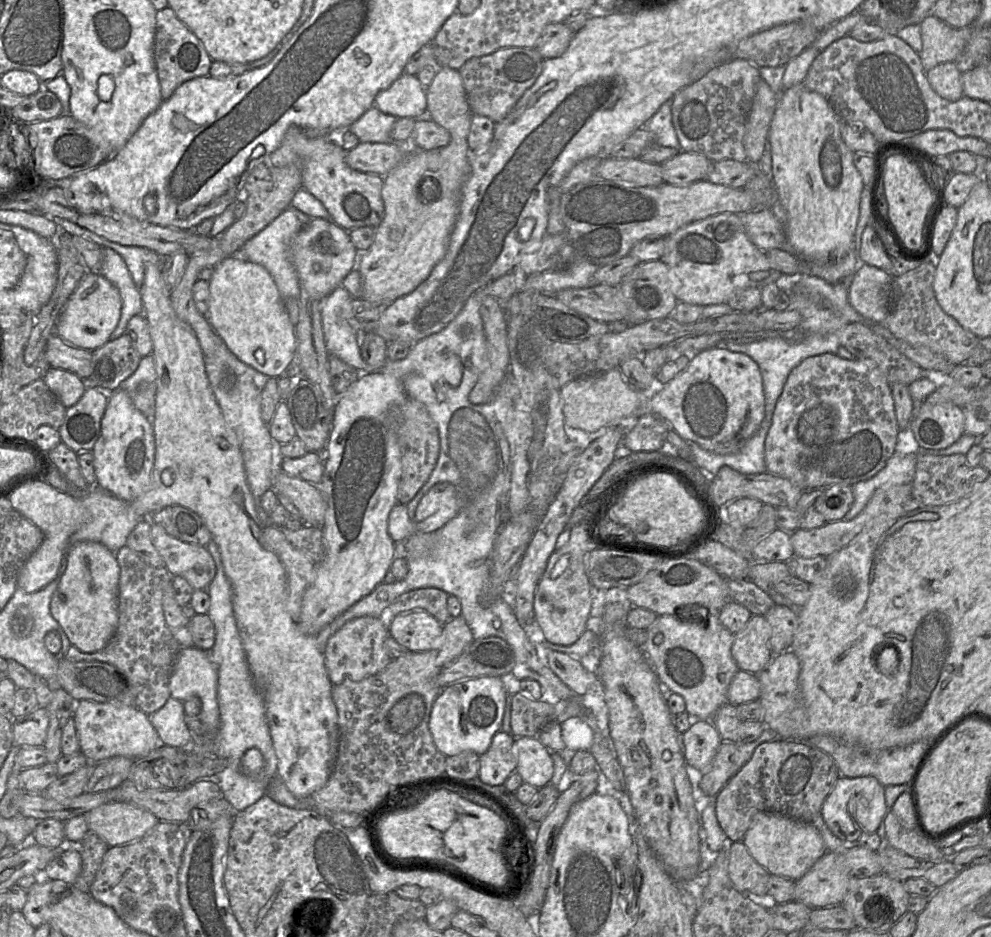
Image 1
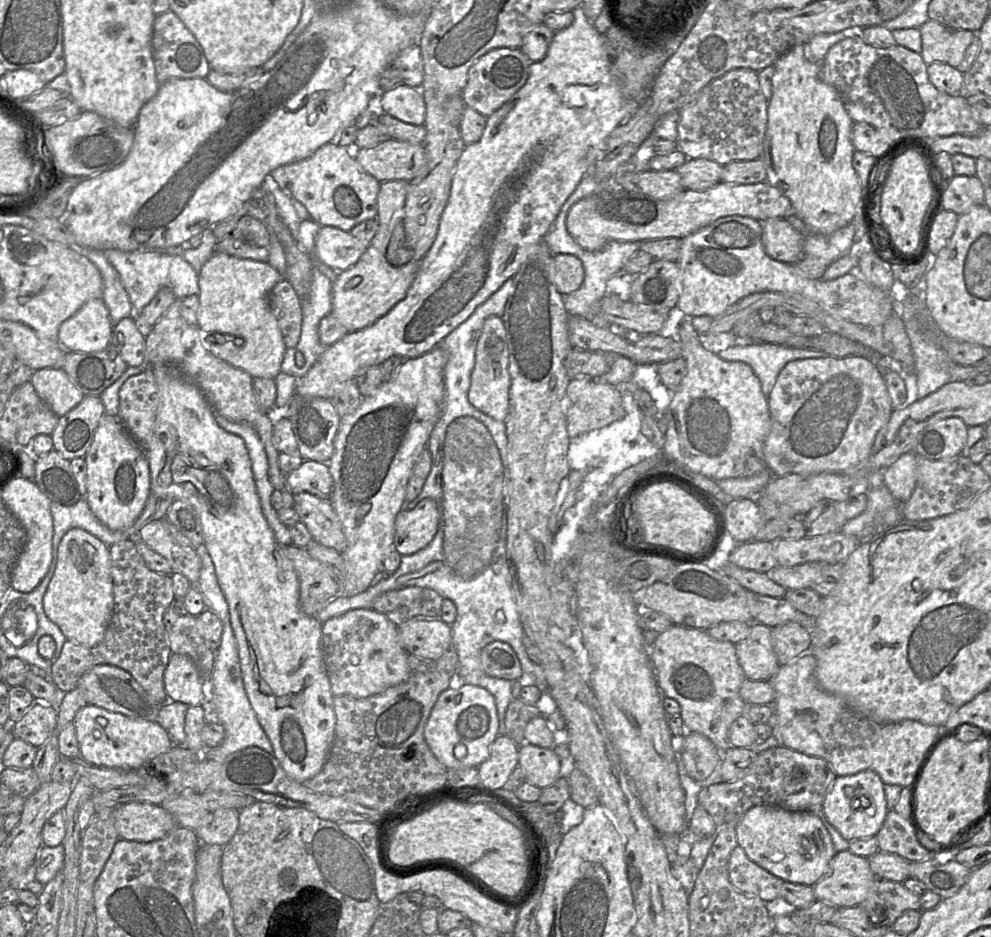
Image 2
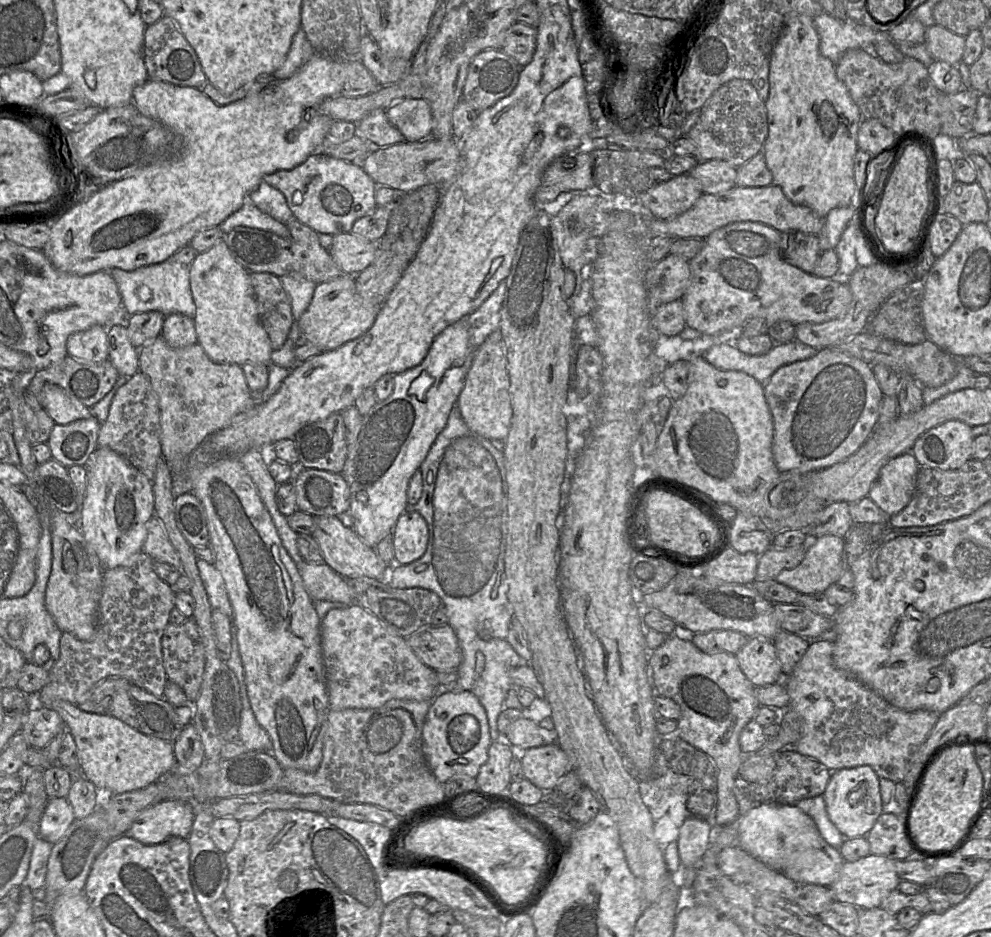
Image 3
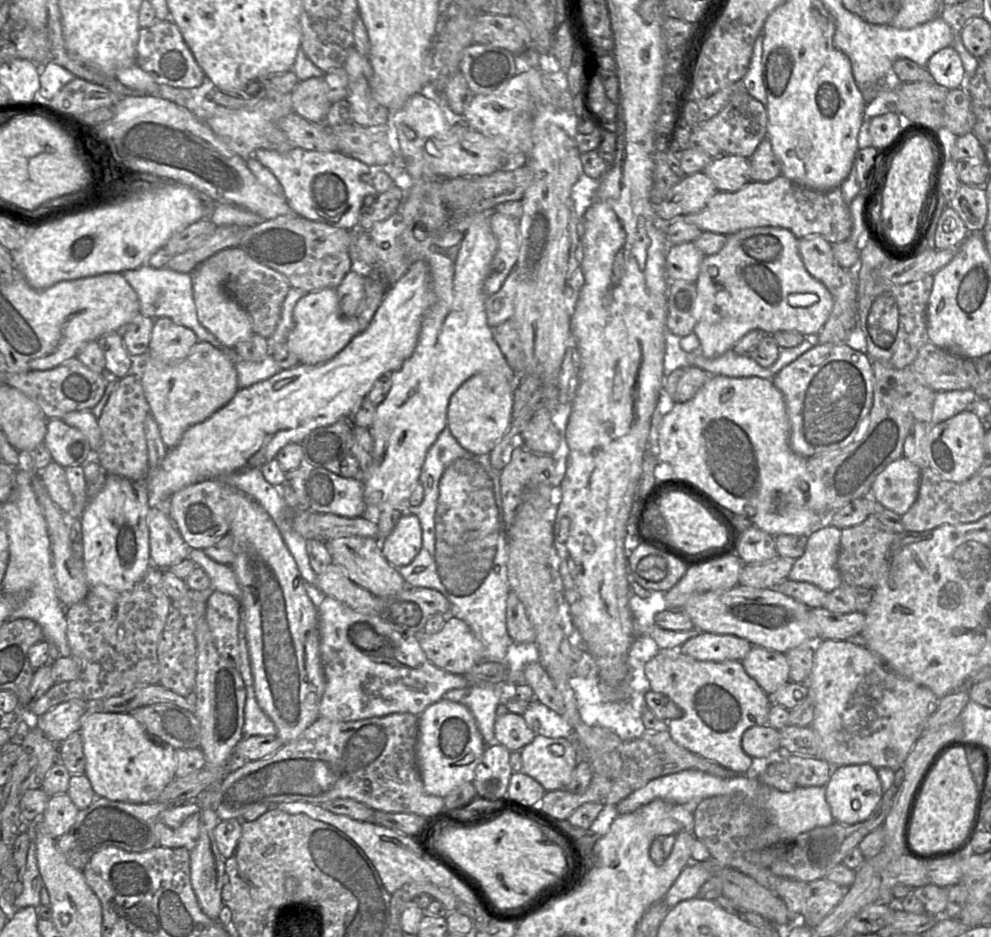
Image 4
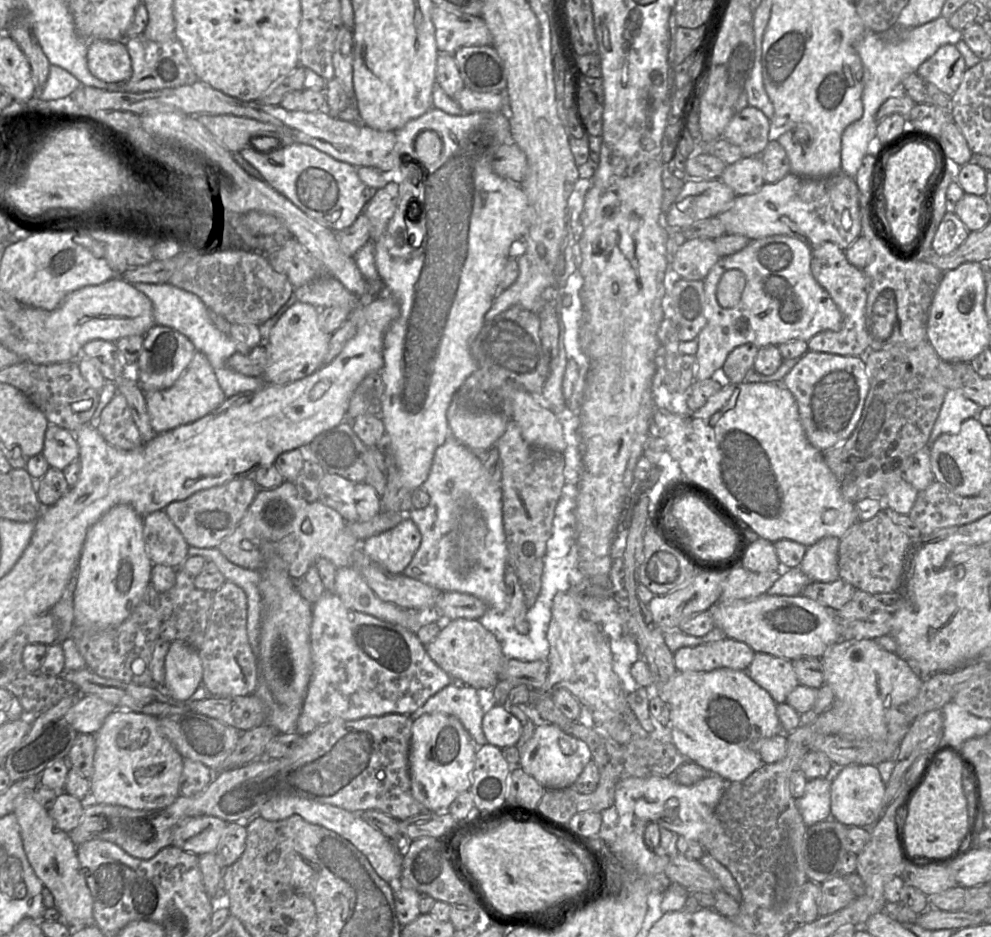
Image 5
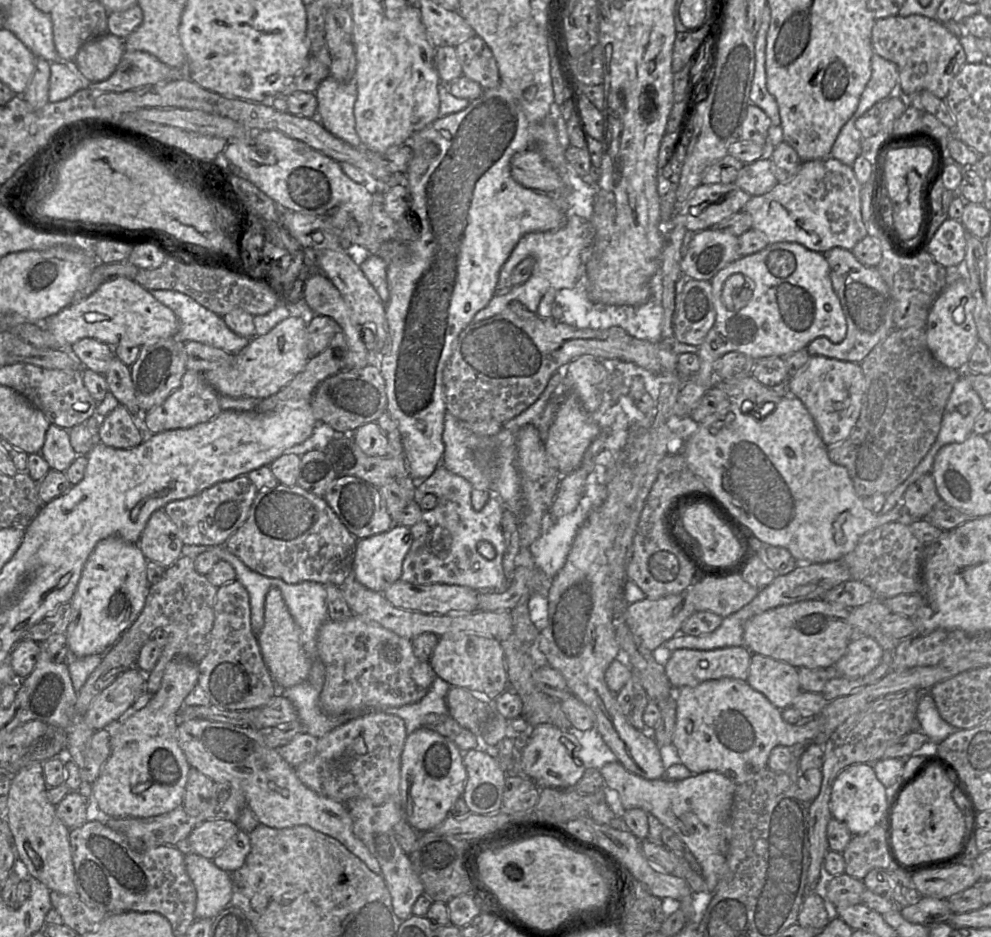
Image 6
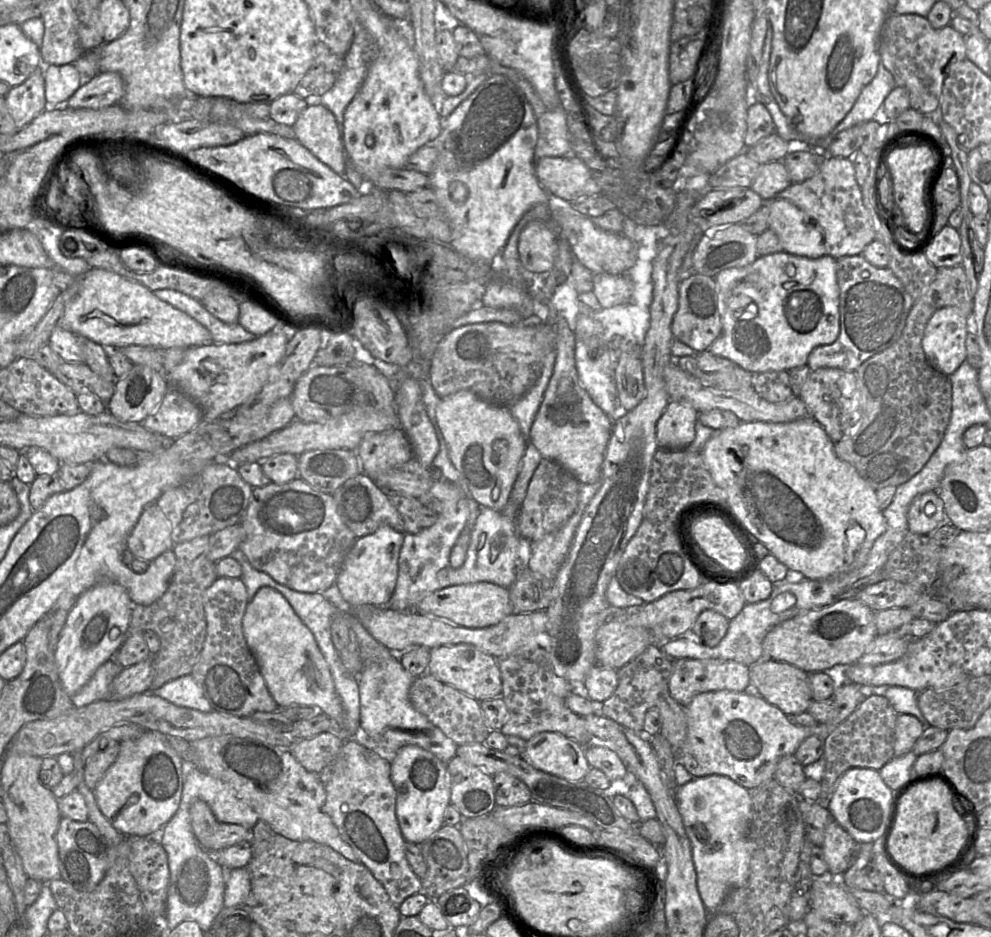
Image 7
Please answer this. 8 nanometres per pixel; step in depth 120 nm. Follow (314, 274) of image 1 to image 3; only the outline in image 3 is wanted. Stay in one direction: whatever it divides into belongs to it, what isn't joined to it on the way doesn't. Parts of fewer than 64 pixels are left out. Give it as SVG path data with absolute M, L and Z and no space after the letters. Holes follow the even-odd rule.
M346 232L333 236L329 252L344 273L358 274L375 261L377 249L378 241Z

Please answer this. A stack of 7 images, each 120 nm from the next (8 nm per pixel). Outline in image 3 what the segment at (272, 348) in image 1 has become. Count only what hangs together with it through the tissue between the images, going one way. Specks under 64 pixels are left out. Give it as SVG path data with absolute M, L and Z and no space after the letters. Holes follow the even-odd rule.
M224 234L210 249L196 255L190 265L190 287L196 306L194 325L197 342L213 362L240 366L271 363L273 349L260 323L250 272L232 255Z

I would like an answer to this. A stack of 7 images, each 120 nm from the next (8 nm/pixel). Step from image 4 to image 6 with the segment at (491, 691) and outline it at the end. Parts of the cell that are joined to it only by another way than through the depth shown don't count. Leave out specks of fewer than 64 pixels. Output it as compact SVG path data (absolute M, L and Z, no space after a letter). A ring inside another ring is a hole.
M436 677L428 693L419 702L388 708L383 712L401 718L407 735L425 728L450 739L463 753L483 747L481 736L460 726L450 715L446 704L450 687L443 679Z

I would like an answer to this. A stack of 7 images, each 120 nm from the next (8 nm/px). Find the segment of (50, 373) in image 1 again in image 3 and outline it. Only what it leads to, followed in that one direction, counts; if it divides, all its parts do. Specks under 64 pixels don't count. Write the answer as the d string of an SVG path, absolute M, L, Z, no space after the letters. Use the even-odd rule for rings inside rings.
M46 383L36 397L55 423L69 424L92 416L91 407L72 398L56 384Z

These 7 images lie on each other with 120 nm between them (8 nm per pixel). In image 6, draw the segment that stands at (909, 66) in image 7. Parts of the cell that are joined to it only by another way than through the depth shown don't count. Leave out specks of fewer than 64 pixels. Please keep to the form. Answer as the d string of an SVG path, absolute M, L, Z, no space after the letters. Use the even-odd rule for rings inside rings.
M895 15L876 20L871 44L874 53L897 66L899 86L906 98L927 90L937 98L945 99L952 79L966 63L960 37L946 24L922 15Z

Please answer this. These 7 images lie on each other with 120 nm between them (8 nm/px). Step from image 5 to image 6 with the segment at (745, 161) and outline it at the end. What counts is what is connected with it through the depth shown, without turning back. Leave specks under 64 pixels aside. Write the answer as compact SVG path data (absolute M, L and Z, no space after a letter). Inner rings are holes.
M769 157L745 164L734 184L751 197L764 195L778 184L774 174L774 164Z

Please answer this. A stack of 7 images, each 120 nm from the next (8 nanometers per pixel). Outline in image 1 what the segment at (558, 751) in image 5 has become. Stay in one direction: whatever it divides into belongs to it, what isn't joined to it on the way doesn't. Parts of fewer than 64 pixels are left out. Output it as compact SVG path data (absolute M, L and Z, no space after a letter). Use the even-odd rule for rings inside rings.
M516 737L515 756L516 772L524 783L538 789L551 784L554 775L554 761L549 750L538 737Z

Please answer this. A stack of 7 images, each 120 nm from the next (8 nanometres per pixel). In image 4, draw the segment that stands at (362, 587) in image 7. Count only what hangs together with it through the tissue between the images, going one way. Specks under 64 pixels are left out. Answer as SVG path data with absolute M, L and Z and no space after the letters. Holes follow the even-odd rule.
M404 514L392 532L380 542L381 552L395 568L407 566L422 547L422 529L417 516Z

